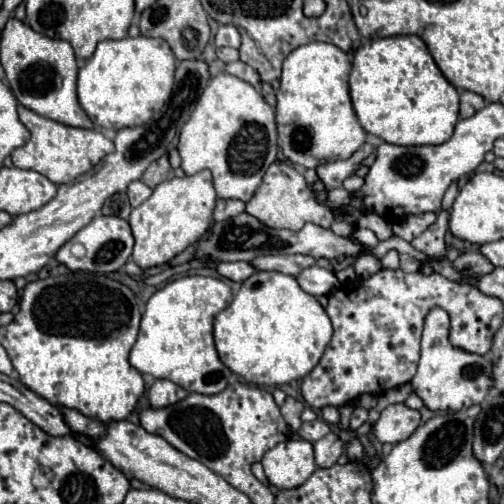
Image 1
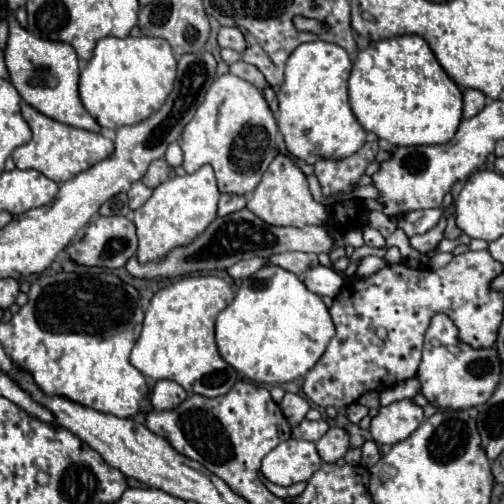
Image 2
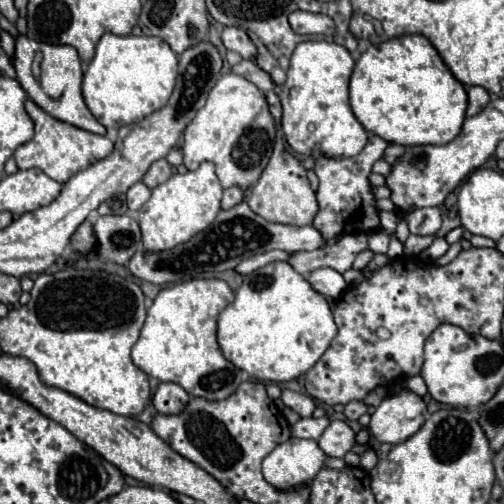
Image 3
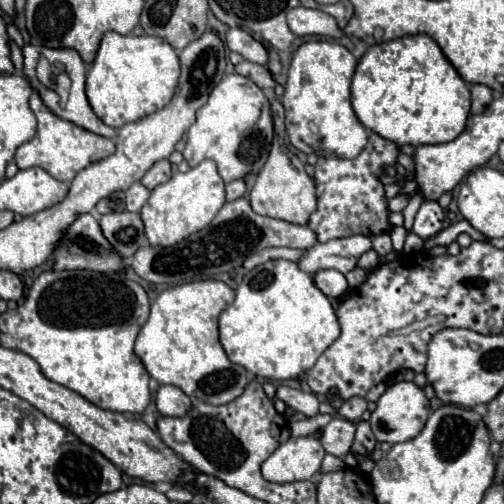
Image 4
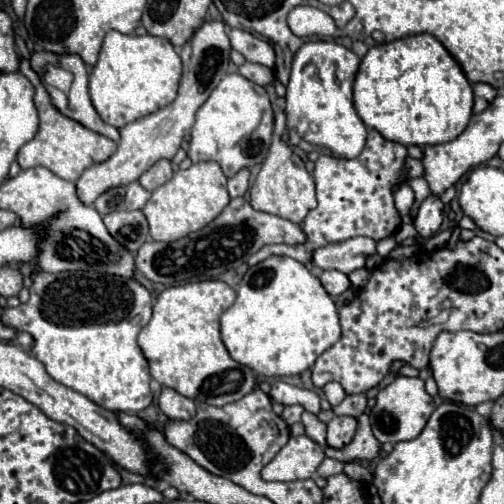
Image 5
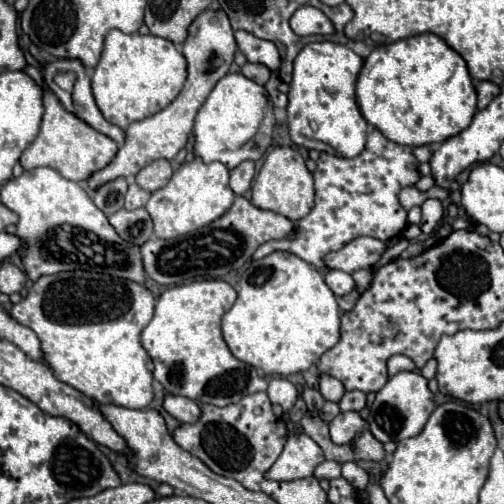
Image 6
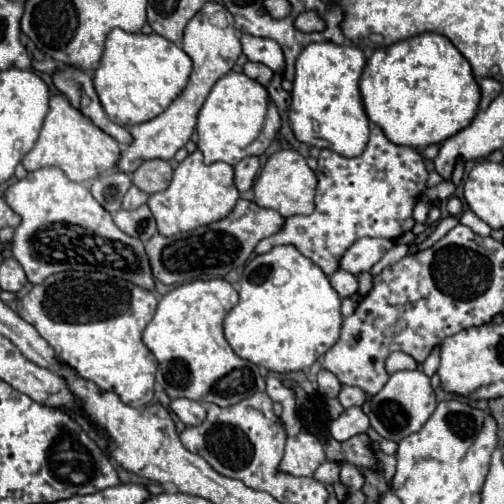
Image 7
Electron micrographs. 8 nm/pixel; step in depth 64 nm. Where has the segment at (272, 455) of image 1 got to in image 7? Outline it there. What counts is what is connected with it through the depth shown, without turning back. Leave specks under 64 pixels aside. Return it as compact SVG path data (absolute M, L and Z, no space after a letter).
M302 430L298 436L288 438L286 452L278 470L290 476L312 476L314 470L324 460L326 460L326 454L320 440L310 432Z

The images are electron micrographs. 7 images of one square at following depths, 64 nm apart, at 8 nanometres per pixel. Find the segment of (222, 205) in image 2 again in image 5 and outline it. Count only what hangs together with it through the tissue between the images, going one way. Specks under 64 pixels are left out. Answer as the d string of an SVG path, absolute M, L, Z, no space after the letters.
M244 170L244 172L238 172L234 178L228 180L228 194L230 198L238 198L238 196L244 196L248 186L250 186L250 170Z

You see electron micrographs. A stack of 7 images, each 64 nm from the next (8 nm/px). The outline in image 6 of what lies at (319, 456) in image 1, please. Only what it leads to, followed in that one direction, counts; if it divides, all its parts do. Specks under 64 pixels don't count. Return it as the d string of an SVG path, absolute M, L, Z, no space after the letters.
M342 412L330 422L330 438L334 444L348 444L358 432L366 430L368 424L358 412Z

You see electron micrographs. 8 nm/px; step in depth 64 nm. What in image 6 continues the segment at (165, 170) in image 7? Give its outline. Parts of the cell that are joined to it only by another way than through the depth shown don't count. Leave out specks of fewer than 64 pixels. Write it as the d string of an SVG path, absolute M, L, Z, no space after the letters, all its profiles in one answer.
M154 160L136 174L136 184L148 192L160 190L172 178L172 166L168 160Z

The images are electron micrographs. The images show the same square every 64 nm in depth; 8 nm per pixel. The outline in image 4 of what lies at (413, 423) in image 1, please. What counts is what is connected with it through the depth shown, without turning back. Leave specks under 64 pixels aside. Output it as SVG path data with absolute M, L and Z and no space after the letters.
M414 382L392 384L376 402L376 410L372 412L372 418L370 418L370 426L372 426L376 440L390 442L390 444L412 440L412 436L416 436L420 428L424 428L428 414L430 414L428 408L430 408L430 402L424 396L424 390L420 390Z

